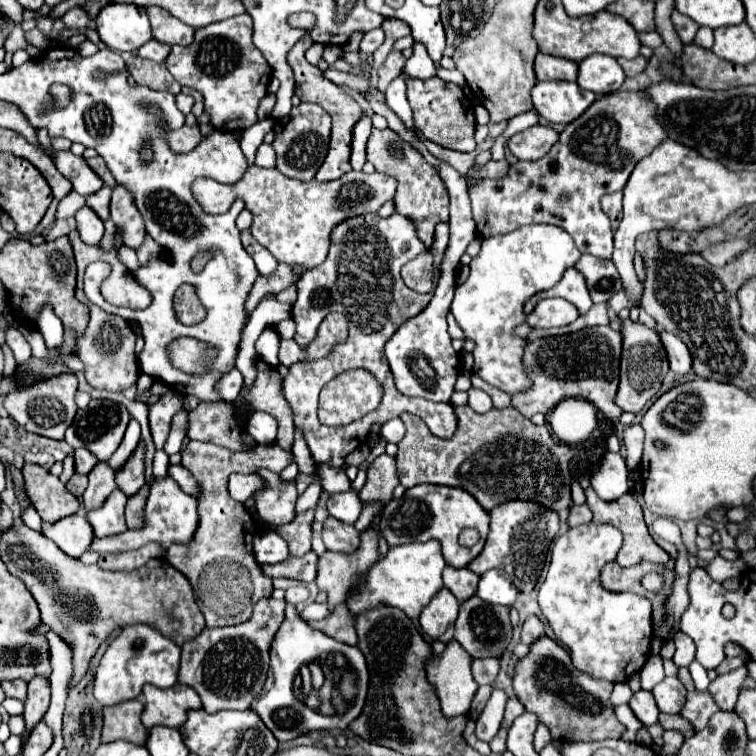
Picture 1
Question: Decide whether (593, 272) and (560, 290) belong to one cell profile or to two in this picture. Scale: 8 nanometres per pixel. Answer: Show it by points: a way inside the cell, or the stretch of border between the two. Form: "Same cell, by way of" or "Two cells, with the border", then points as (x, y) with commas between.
Two cells, with the border (574, 266), (583, 275), (583, 280), (586, 280), (586, 285), (591, 300), (593, 301), (593, 304)

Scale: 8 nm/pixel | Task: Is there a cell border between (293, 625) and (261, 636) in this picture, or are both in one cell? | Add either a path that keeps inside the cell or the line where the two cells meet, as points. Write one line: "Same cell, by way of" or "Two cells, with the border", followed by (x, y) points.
Two cells, with the border (251, 708), (254, 699), (263, 691), (263, 686), (269, 673), (271, 661), (269, 652), (271, 651), (272, 641), (284, 622), (286, 602)

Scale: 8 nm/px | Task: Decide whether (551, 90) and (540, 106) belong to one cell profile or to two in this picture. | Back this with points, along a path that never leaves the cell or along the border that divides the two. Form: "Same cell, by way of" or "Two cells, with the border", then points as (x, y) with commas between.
Same cell, by way of (538, 90)

